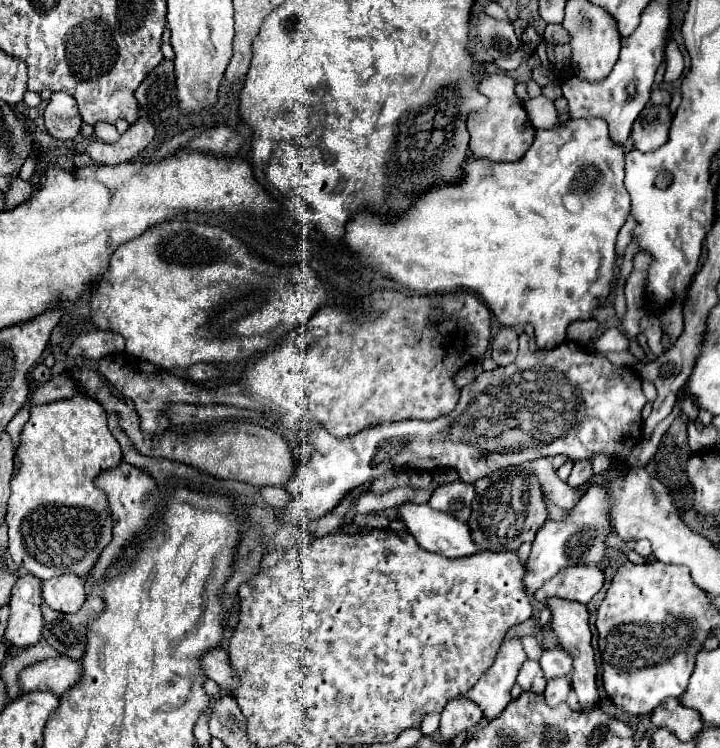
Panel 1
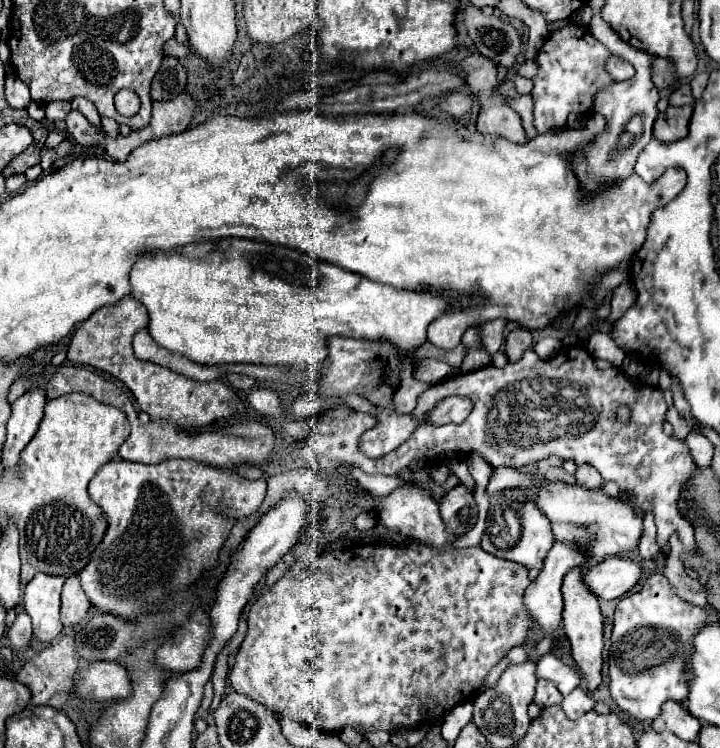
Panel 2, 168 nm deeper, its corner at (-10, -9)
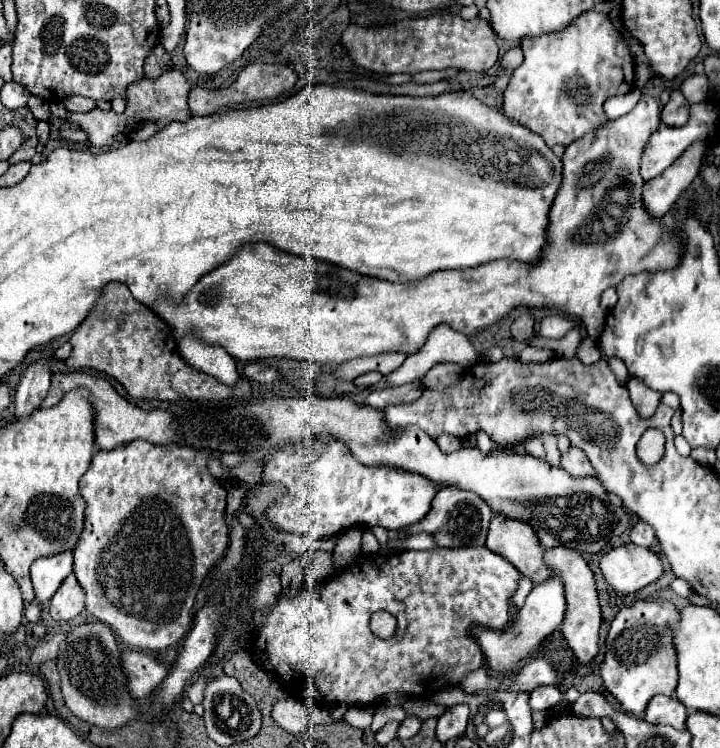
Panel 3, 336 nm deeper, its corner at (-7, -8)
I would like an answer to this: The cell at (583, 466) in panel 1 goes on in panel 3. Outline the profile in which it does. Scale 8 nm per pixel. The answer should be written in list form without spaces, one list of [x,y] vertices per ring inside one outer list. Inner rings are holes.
[[[571,447],[569,453],[561,457],[561,467],[563,467],[569,475],[573,475],[573,477],[595,475],[595,471],[593,471],[587,455],[585,455],[581,449],[577,449],[577,447]]]

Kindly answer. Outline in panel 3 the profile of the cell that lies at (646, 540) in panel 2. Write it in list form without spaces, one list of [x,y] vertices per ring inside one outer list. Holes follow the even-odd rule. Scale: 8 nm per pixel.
[[[639,521],[639,523],[635,523],[631,527],[629,539],[631,539],[631,543],[635,543],[639,547],[653,547],[653,543],[655,543],[655,531],[653,531],[651,525]]]

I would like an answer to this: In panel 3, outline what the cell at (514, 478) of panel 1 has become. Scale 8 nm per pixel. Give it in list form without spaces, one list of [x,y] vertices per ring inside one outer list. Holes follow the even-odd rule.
[[[493,515],[485,547],[505,557],[521,575],[529,575],[533,583],[543,583],[551,575],[547,563],[543,563],[545,549],[527,523],[507,519],[505,515]]]

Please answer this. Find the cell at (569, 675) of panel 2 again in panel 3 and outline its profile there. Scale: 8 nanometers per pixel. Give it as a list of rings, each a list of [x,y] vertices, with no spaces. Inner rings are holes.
[[[533,657],[521,669],[519,677],[509,685],[511,691],[533,691],[541,685],[559,685],[559,677],[555,675],[553,667],[543,657]]]

